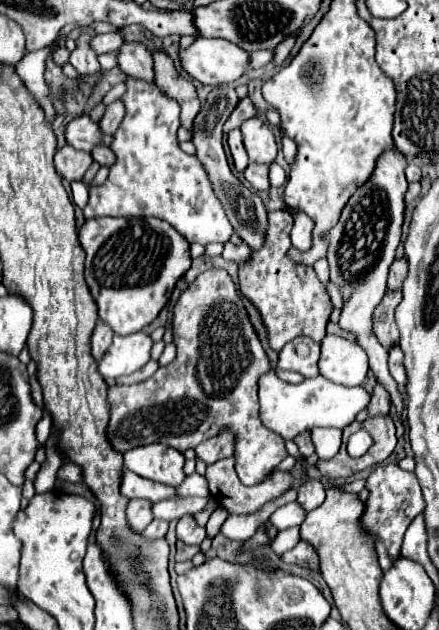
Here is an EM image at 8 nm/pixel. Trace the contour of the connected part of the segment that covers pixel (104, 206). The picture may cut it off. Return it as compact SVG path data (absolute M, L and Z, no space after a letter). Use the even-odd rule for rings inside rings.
M127 78L125 86L127 92L121 96L125 118L109 146L115 152L115 164L109 168L105 184L89 186L89 202L83 208L83 216L155 216L175 226L189 242L225 244L233 228L213 194L207 172L199 160L185 154L177 142L177 128L181 126L179 104L167 98L155 82Z

